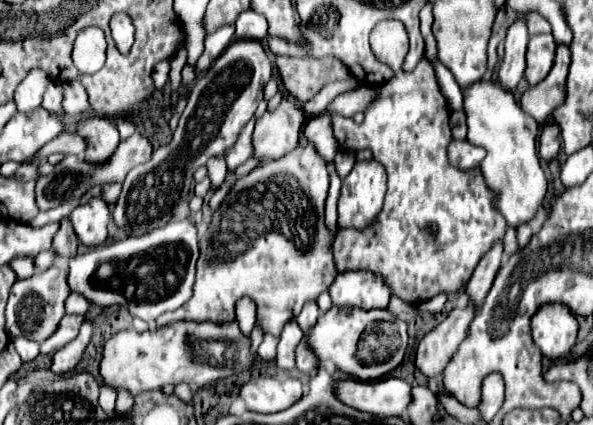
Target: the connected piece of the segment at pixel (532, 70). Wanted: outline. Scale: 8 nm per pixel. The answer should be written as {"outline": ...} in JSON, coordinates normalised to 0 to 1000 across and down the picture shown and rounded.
{"outline":[[[906,80],[892,89],[885,184],[895,202],[909,198],[926,174],[933,136],[936,136],[936,94],[929,80]]]}

